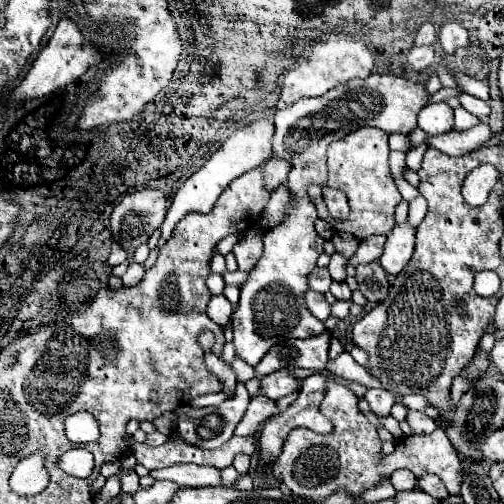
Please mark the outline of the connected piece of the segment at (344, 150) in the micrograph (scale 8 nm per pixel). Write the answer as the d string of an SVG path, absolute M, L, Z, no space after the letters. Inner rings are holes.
M363 126L355 132L349 132L345 138L333 142L327 150L329 154L329 180L327 186L329 188L337 188L341 190L351 206L351 214L347 220L335 220L325 202L323 202L323 194L319 186L311 186L309 188L309 196L317 206L319 218L329 222L333 226L333 230L337 232L347 232L353 234L355 238L367 238L371 234L389 234L395 226L395 206L401 202L401 194L395 186L395 180L391 176L389 170L389 144L387 144L387 134L379 128L369 128Z

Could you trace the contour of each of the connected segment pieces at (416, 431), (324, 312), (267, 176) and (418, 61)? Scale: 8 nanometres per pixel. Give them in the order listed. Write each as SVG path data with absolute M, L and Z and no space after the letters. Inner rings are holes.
M409 412L405 420L407 420L407 424L411 426L413 436L425 436L425 434L431 434L431 432L437 428L437 424L435 424L429 416L425 416L423 412Z
M309 290L307 296L305 296L305 302L307 302L307 308L311 310L311 314L317 316L319 320L325 320L331 314L331 306L329 306L329 302L325 300L325 296L321 292Z
M271 158L265 166L263 166L263 184L269 192L273 192L275 188L279 188L285 180L287 180L287 168L289 164L283 160L275 160Z
M413 46L407 52L407 62L417 72L429 70L433 66L433 62L435 62L435 50L433 50L433 46Z

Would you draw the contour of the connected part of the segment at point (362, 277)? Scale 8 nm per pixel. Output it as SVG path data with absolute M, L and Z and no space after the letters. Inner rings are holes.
M379 262L357 266L357 282L359 282L359 290L369 302L379 304L387 298L389 280L387 280L387 272L381 268Z

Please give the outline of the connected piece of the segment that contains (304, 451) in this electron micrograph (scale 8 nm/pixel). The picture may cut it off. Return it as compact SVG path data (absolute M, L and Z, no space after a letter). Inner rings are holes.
M327 380L323 414L331 420L333 434L319 436L309 428L291 430L285 444L283 444L283 452L279 454L277 462L273 464L273 476L279 482L287 484L293 494L307 496L307 498L325 498L325 496L329 496L329 492L335 492L339 488L351 492L353 496L361 496L365 490L375 486L383 476L389 476L389 472L383 472L383 460L387 460L387 456L379 458L379 444L381 442L379 442L379 436L377 436L377 428L359 412L357 396L347 386L343 386L335 380Z

